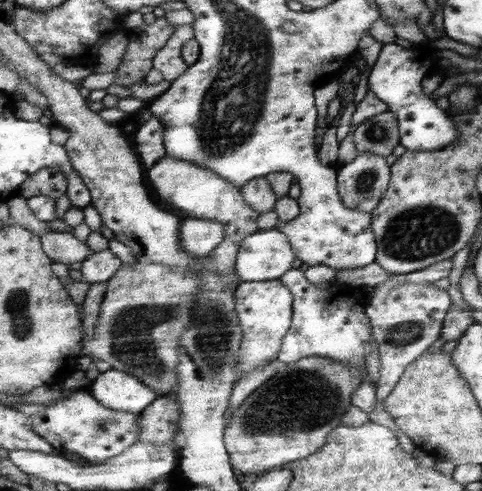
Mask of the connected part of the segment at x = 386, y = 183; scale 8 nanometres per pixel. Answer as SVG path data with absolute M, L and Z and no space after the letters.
M367 152L357 154L350 162L341 165L338 172L338 190L343 203L353 210L373 212L381 203L385 191L390 188L392 180L392 165L389 165L385 156L379 153Z

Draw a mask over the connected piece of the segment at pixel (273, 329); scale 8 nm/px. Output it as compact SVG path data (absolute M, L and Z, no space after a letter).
M281 281L241 282L235 294L238 304L238 316L242 320L243 342L241 358L237 362L237 380L245 373L253 371L267 363L279 361L283 339L291 330L294 320L294 296L291 289Z

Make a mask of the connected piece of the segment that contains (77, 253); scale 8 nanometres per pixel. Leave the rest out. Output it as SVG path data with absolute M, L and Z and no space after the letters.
M47 232L42 238L44 252L52 258L55 263L71 266L77 262L83 262L91 254L90 247L86 242L77 240L69 232Z

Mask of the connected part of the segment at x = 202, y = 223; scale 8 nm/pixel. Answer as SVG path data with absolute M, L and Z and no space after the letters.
M184 219L182 248L190 256L207 258L226 240L225 225L215 220Z

